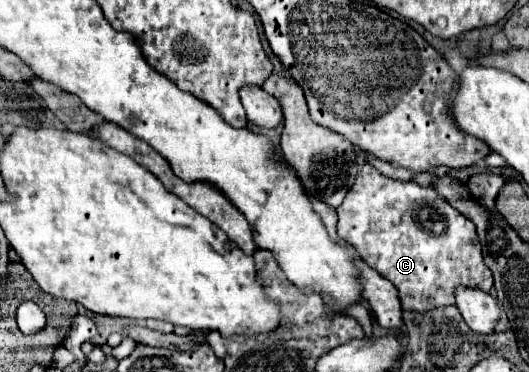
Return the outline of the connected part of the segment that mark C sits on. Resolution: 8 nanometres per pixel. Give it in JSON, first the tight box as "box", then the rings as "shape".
{"box":[338,164,492,312],"shape":[[[366,164],[358,172],[344,202],[338,206],[338,218],[338,236],[352,244],[372,270],[388,278],[398,288],[404,310],[426,312],[438,306],[454,304],[456,286],[478,288],[482,292],[490,292],[492,288],[492,272],[482,260],[482,246],[474,232],[474,224],[454,210],[448,200],[442,200],[434,188],[414,184],[412,180],[402,182],[386,178],[374,166]]]}

